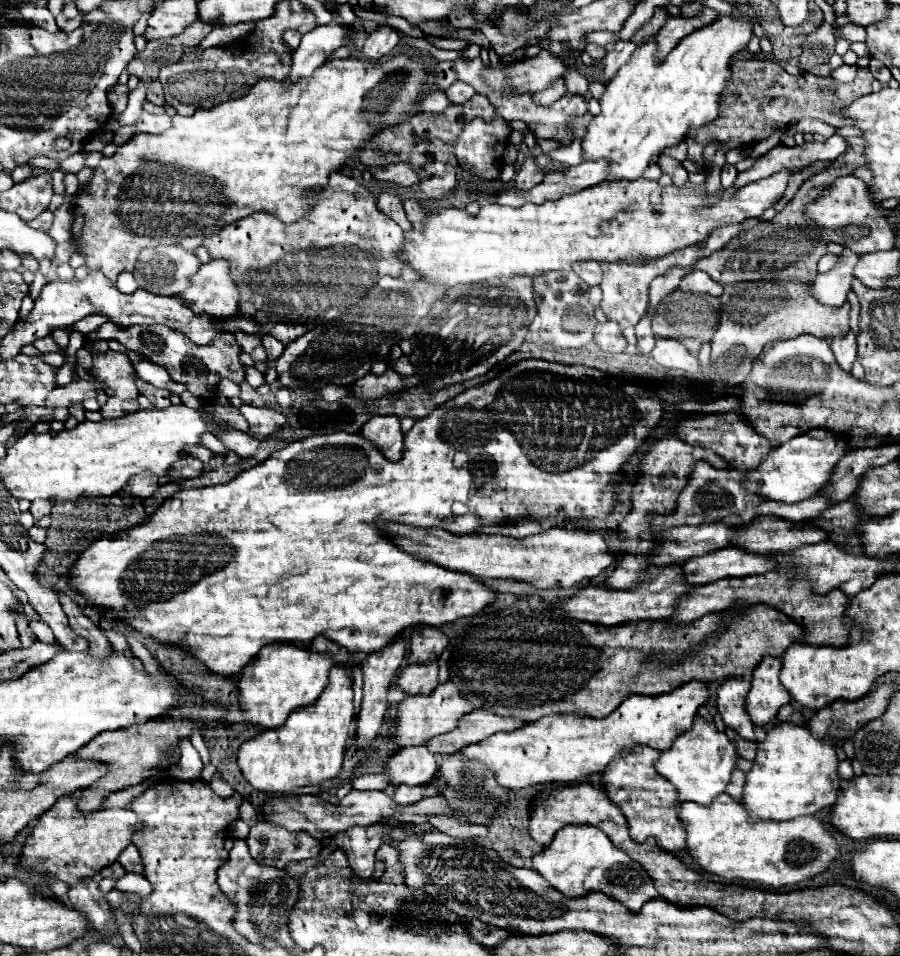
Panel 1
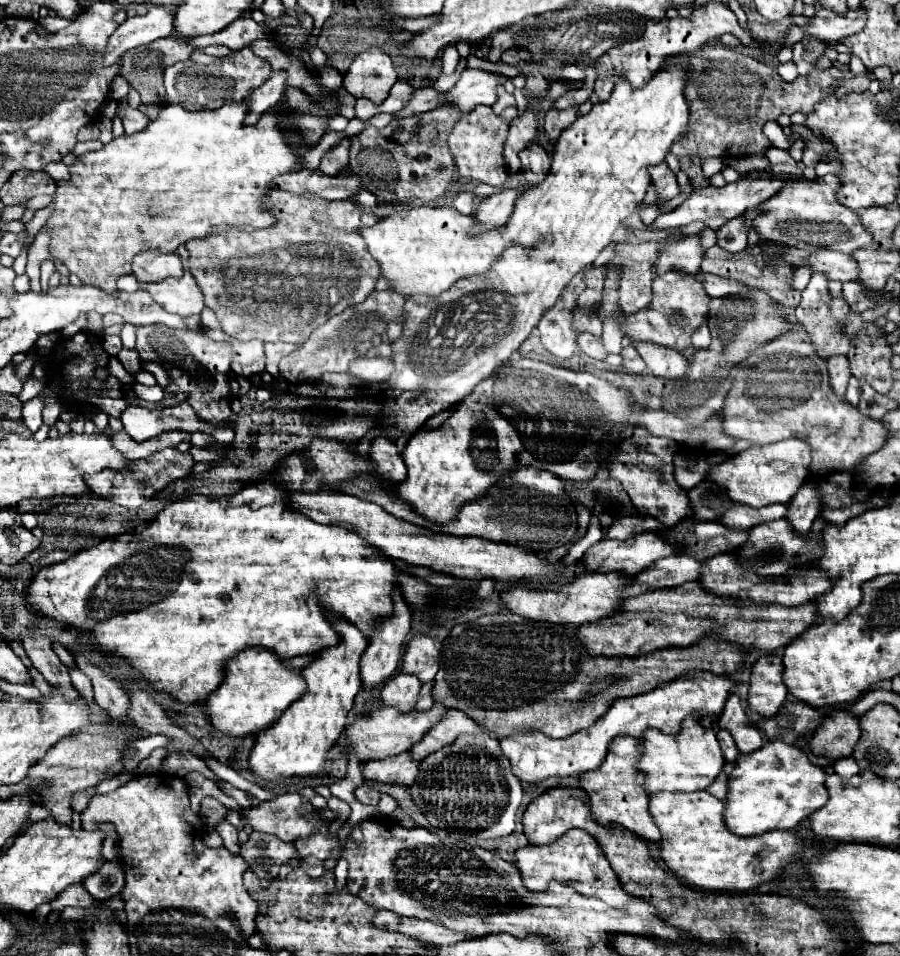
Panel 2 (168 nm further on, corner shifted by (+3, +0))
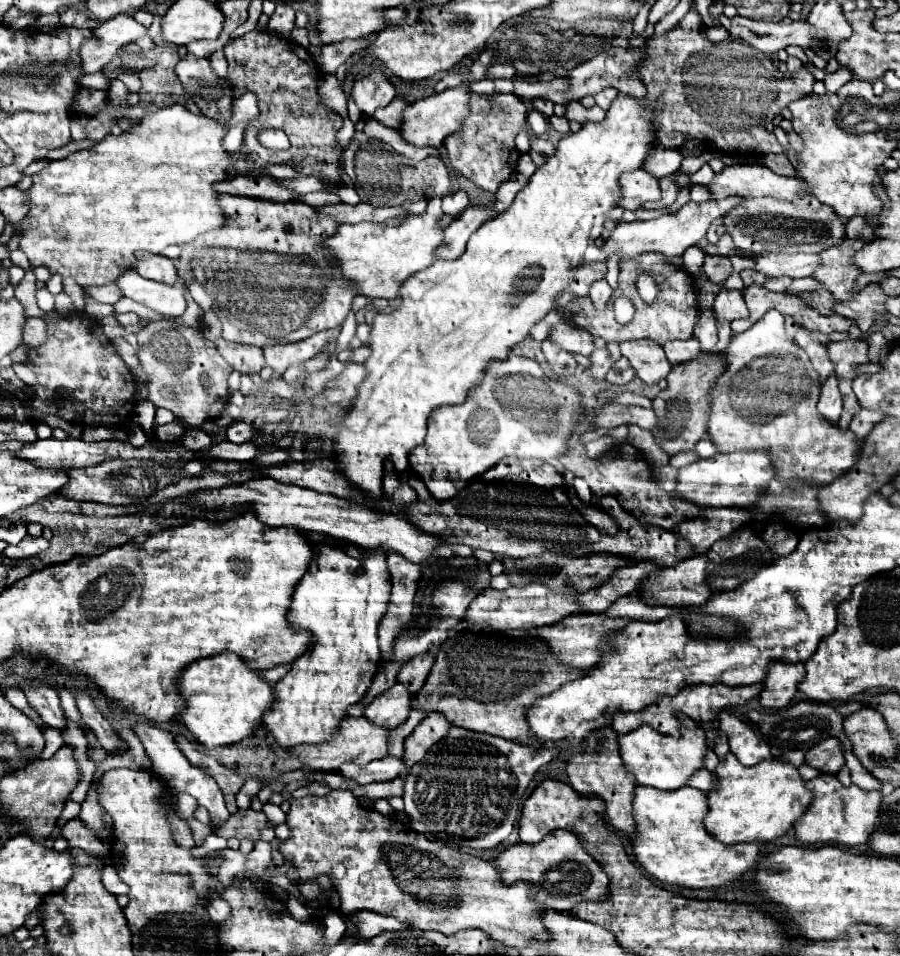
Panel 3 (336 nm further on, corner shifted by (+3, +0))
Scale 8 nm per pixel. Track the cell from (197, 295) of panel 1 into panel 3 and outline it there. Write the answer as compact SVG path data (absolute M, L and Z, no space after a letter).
M133 269L125 271L115 283L125 297L131 297L133 301L143 303L157 313L179 317L187 309L187 301L183 299L185 285L167 287L165 283L157 283L137 275L137 271Z

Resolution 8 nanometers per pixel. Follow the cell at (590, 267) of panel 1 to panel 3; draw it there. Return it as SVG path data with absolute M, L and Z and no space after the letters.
M605 279L591 283L591 295L589 295L589 297L591 297L591 301L593 301L593 305L595 305L597 309L607 307L607 303L609 303L609 299L611 299L611 293L613 293L613 289L609 287L609 283L607 283Z

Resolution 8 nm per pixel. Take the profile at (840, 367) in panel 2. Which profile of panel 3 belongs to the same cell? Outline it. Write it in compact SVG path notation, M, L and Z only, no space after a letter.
M829 375L823 381L821 399L819 399L817 407L827 421L831 421L831 423L839 421L839 415L841 415L841 409L843 409L843 399L841 399L841 393L839 393L839 387L837 387L837 375Z

